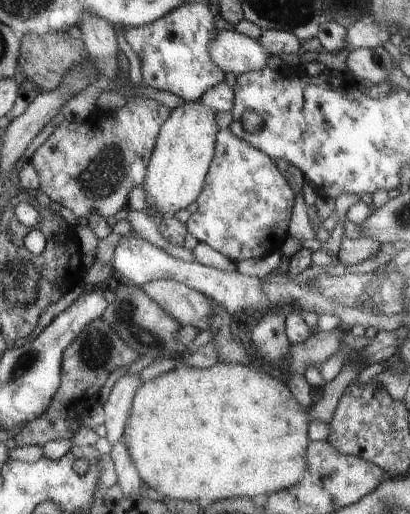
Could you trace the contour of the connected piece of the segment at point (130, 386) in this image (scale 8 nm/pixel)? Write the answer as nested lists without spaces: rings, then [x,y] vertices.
[[[125,374],[118,379],[103,405],[105,410],[104,425],[107,429],[106,439],[111,445],[123,437],[126,420],[128,419],[134,394],[142,385],[140,374]]]

